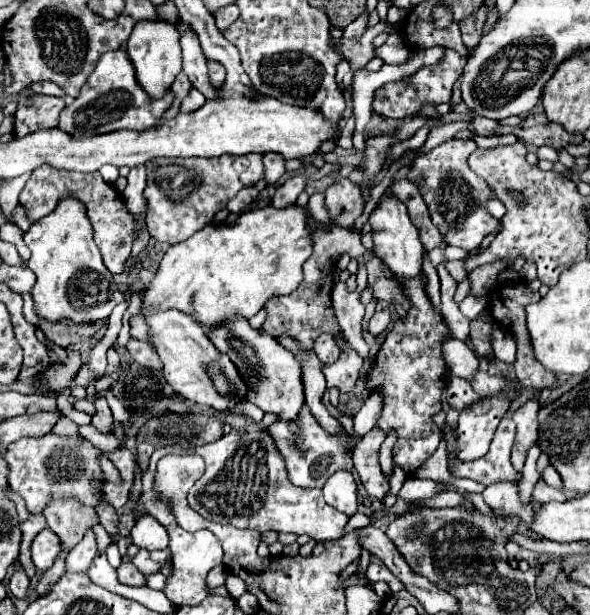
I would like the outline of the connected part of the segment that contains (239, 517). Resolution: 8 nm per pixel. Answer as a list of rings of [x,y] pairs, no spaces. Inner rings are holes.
[[[232,431],[218,441],[202,445],[198,453],[206,461],[206,469],[202,479],[188,491],[188,505],[204,515],[204,519],[256,529],[260,533],[268,529],[294,535],[306,533],[316,541],[342,537],[348,517],[328,507],[320,489],[298,489],[290,485],[282,457],[278,457],[278,449],[274,449],[274,441],[270,441],[266,431]]]

